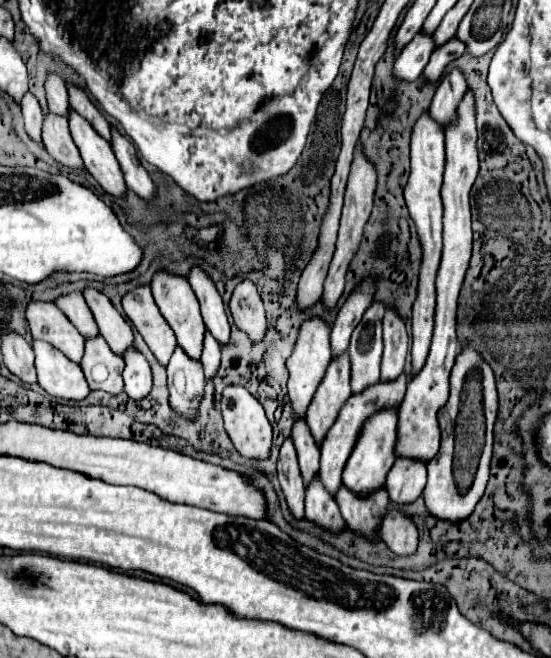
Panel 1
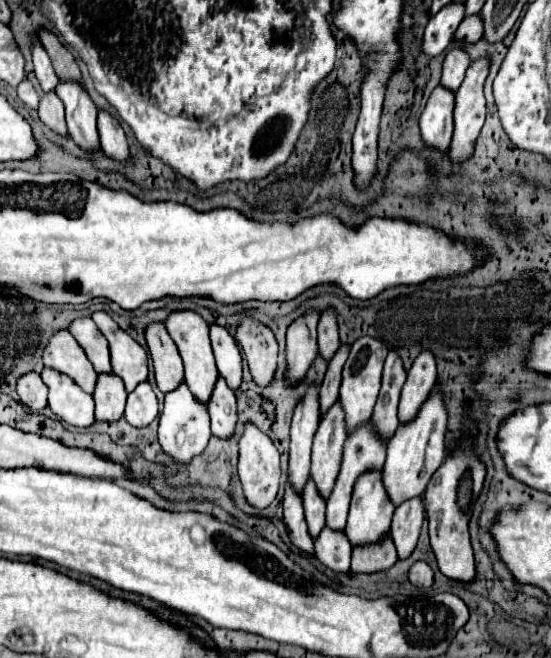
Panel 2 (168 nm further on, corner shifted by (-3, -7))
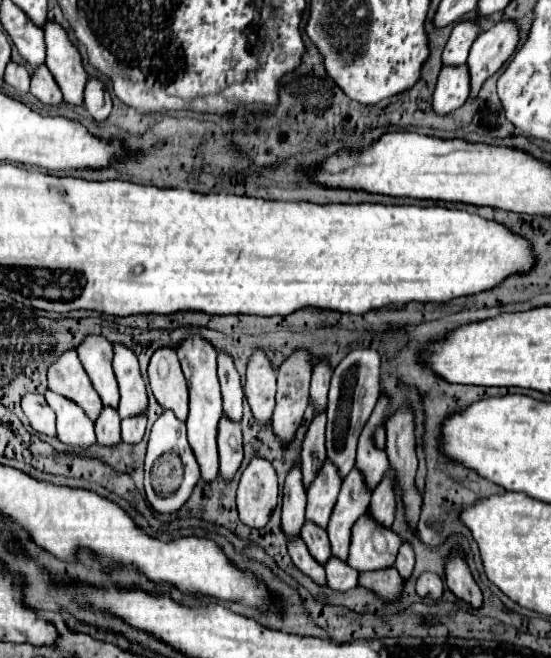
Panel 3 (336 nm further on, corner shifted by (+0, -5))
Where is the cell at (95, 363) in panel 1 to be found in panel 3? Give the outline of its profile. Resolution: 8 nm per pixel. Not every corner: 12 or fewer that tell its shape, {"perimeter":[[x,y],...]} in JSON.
{"perimeter":[[104,407],[96,421],[96,441],[116,447],[120,417]]}

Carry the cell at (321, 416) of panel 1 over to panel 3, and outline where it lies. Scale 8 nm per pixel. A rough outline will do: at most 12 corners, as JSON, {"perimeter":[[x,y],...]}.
{"perimeter":[[324,463],[308,489],[306,521],[326,529],[340,477]]}

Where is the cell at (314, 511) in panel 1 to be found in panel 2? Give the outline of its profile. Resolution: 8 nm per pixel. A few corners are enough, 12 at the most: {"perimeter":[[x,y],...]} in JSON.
{"perimeter":[[323,527],[313,539],[315,557],[333,571],[349,571],[345,531]]}

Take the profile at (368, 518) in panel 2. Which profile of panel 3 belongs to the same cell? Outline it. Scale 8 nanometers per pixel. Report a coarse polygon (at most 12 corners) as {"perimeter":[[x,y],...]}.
{"perimeter":[[362,515],[352,529],[348,565],[394,565],[402,539]]}

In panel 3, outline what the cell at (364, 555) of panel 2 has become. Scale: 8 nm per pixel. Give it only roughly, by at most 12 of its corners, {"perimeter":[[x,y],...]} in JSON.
{"perimeter":[[394,567],[360,573],[360,585],[384,603],[402,597]]}

